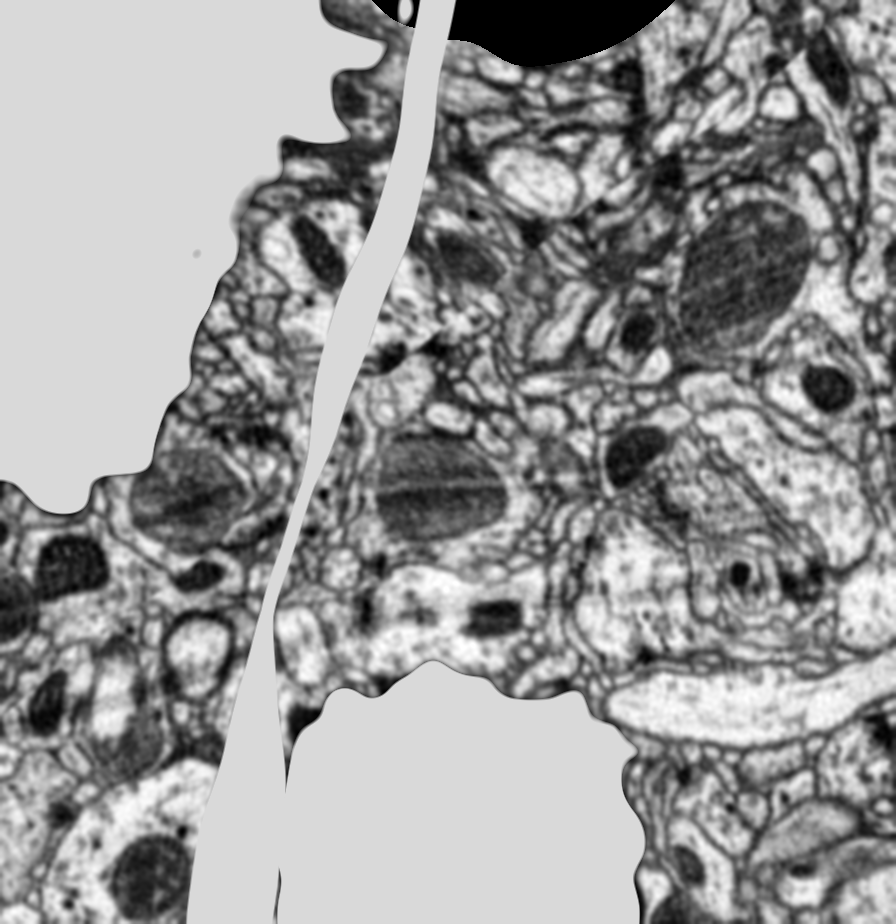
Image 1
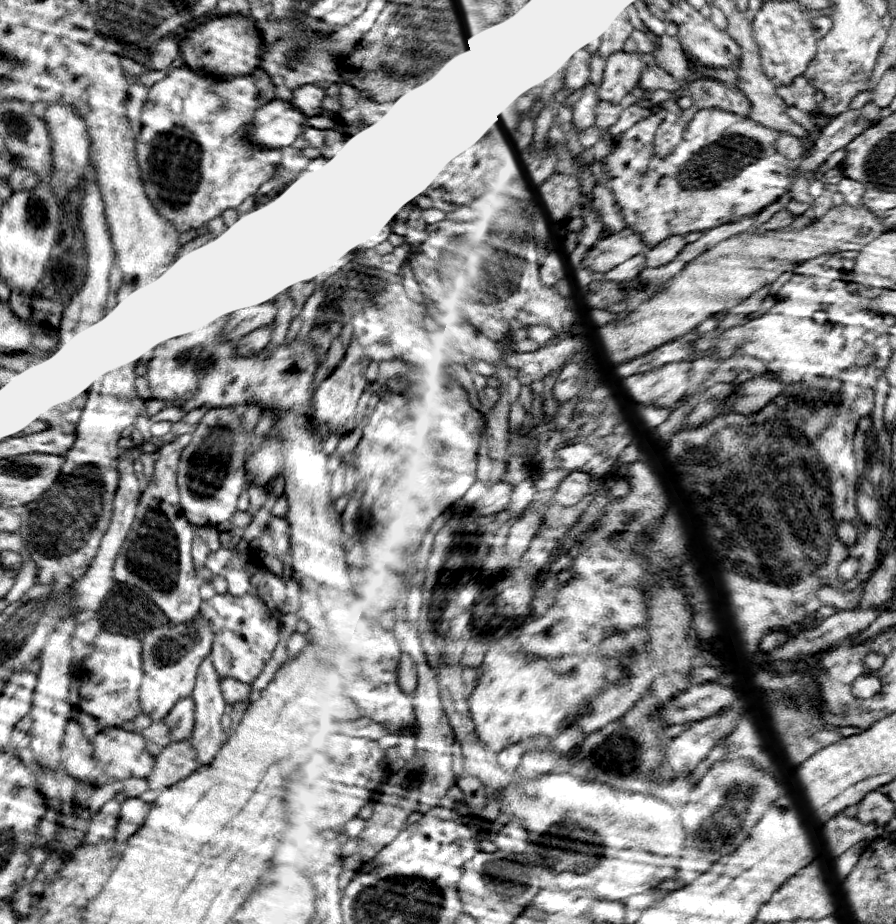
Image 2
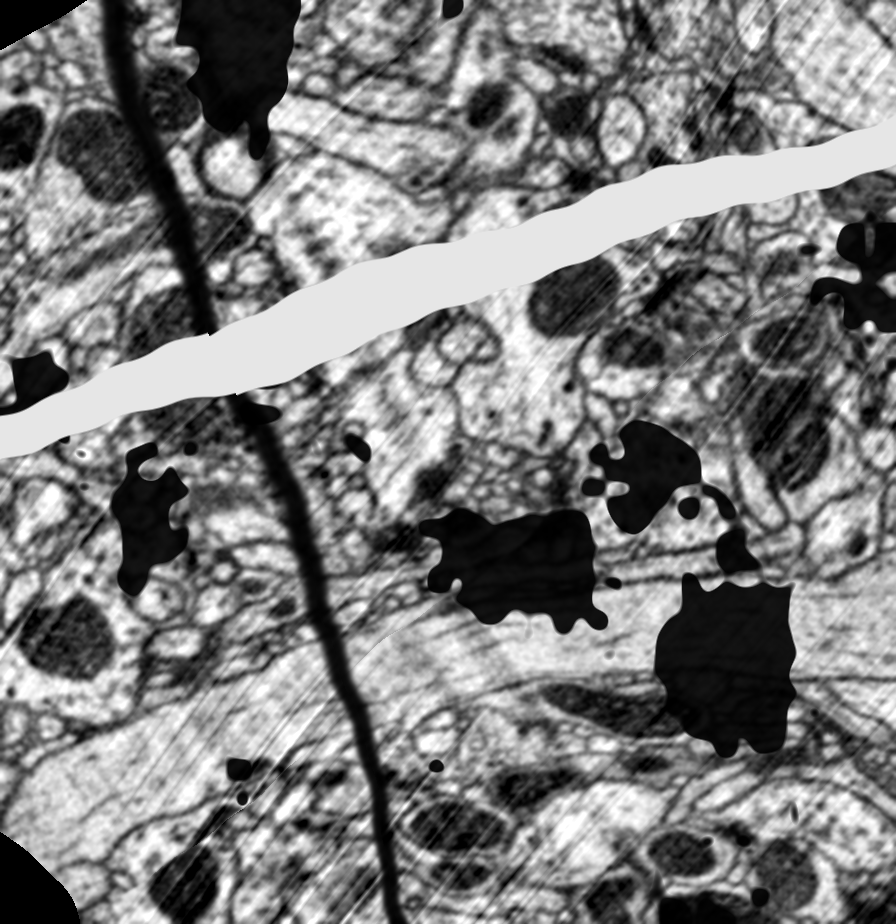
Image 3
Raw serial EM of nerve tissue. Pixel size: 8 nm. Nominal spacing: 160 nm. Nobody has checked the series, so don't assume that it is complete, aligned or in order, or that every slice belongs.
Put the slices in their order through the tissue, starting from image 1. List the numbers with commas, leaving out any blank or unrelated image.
1, 2, 3

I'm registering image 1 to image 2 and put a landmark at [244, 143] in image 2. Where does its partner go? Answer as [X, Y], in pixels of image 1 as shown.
[303, 651]

